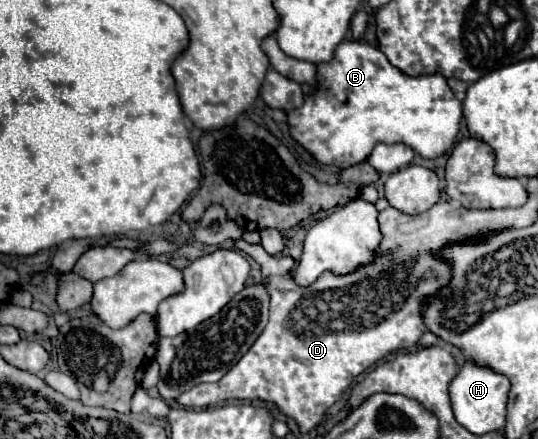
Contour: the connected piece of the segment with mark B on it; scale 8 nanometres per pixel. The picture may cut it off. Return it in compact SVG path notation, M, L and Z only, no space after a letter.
M343 41L329 63L317 65L317 89L313 95L305 95L299 109L285 111L291 137L311 153L321 165L333 165L337 169L347 169L363 163L377 143L405 143L421 157L433 159L449 151L455 143L461 103L455 99L443 75L403 75L397 67L391 67L387 57L367 43Z

